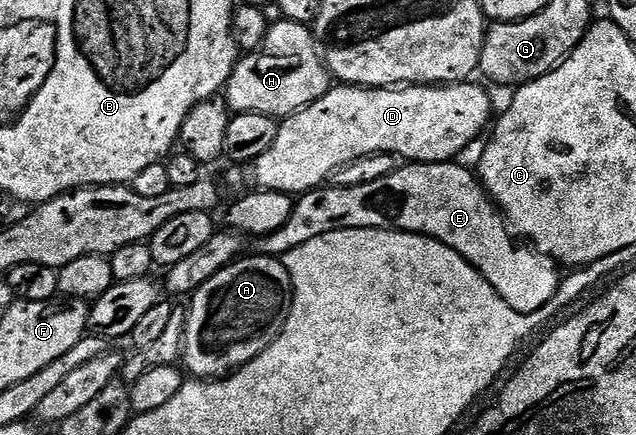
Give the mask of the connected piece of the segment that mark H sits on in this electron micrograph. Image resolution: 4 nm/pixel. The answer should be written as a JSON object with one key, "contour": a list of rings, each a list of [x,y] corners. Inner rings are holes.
{"contour":[[[282,19],[279,23],[268,26],[265,39],[255,51],[246,52],[235,64],[233,73],[229,77],[225,88],[225,98],[228,107],[235,113],[261,113],[282,121],[287,116],[307,107],[313,101],[317,101],[333,86],[333,76],[327,70],[327,64],[323,62],[321,48],[315,41],[312,28],[306,23],[294,23],[288,19]]]}

